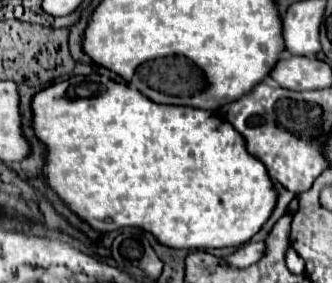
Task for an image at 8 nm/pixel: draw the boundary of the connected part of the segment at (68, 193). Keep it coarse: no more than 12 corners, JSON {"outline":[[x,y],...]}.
{"outline":[[72,76],[42,178],[96,232],[230,248],[274,210],[230,122]]}

